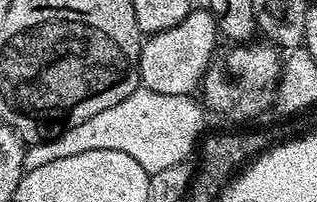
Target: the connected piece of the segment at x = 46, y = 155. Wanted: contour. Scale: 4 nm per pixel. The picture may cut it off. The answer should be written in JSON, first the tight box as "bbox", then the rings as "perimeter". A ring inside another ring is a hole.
{"bbox":[23,85,205,173],"perimeter":[[[140,85],[133,93],[129,93],[129,97],[125,97],[125,101],[117,101],[117,105],[96,113],[94,117],[89,117],[89,121],[73,125],[73,129],[61,133],[55,139],[28,146],[23,166],[27,171],[41,169],[41,165],[49,165],[49,161],[57,161],[57,157],[74,157],[76,153],[89,153],[89,149],[113,149],[116,153],[126,153],[148,173],[160,171],[168,165],[177,165],[192,158],[191,150],[194,147],[196,150],[204,134],[205,111],[193,100],[191,95],[153,93],[148,87]]]}

